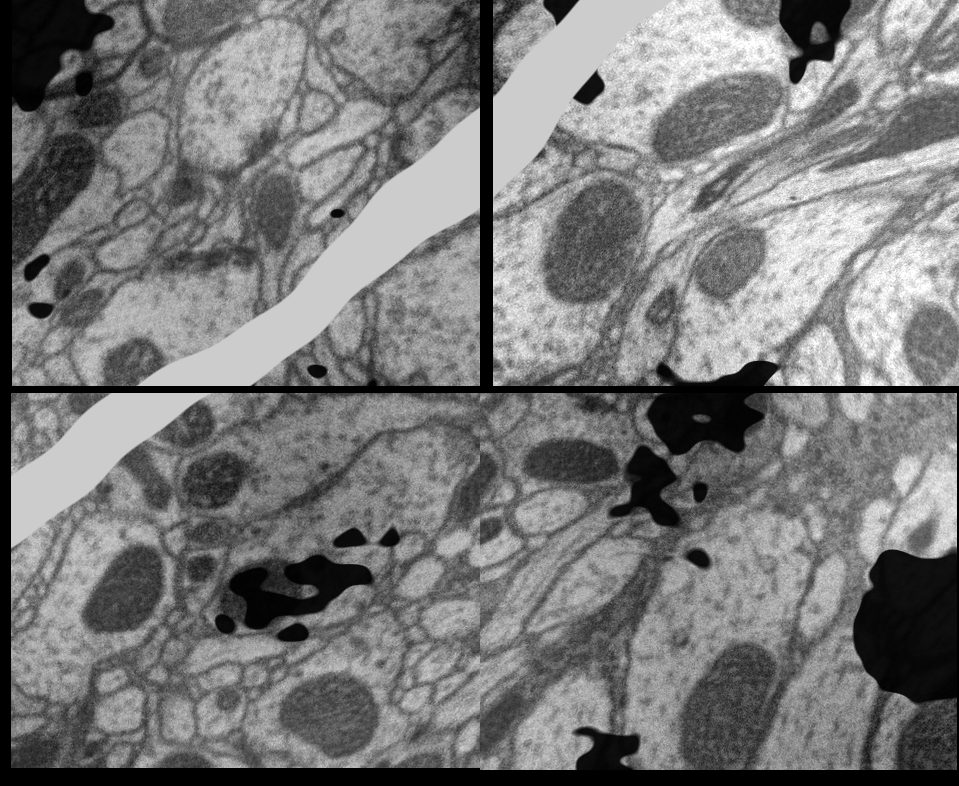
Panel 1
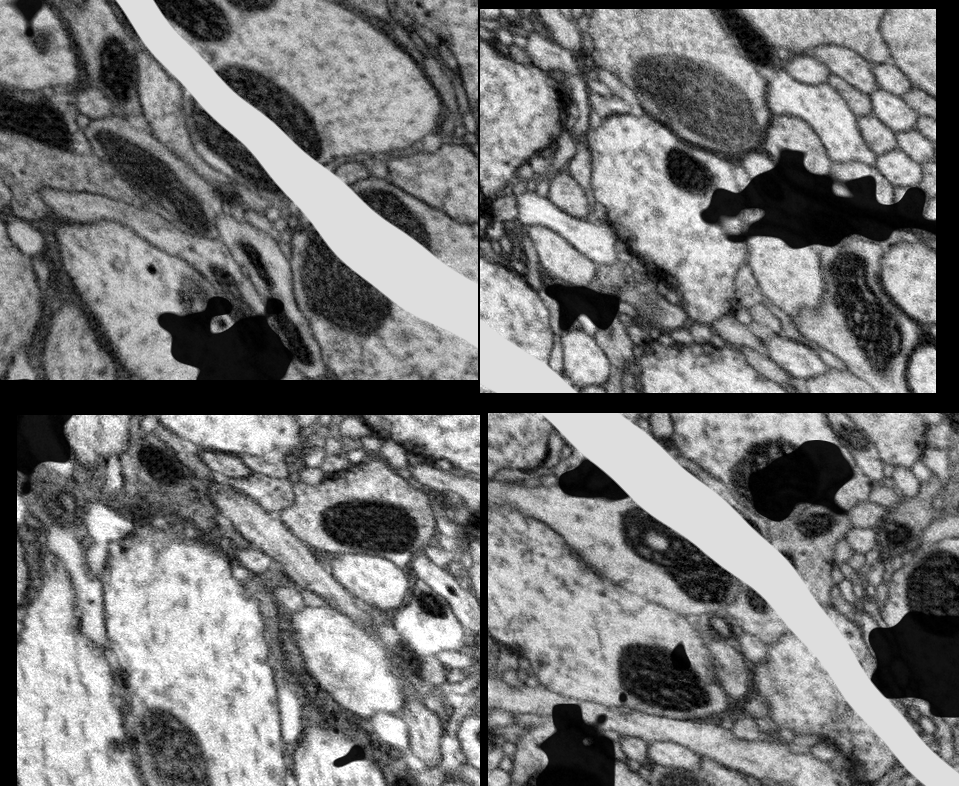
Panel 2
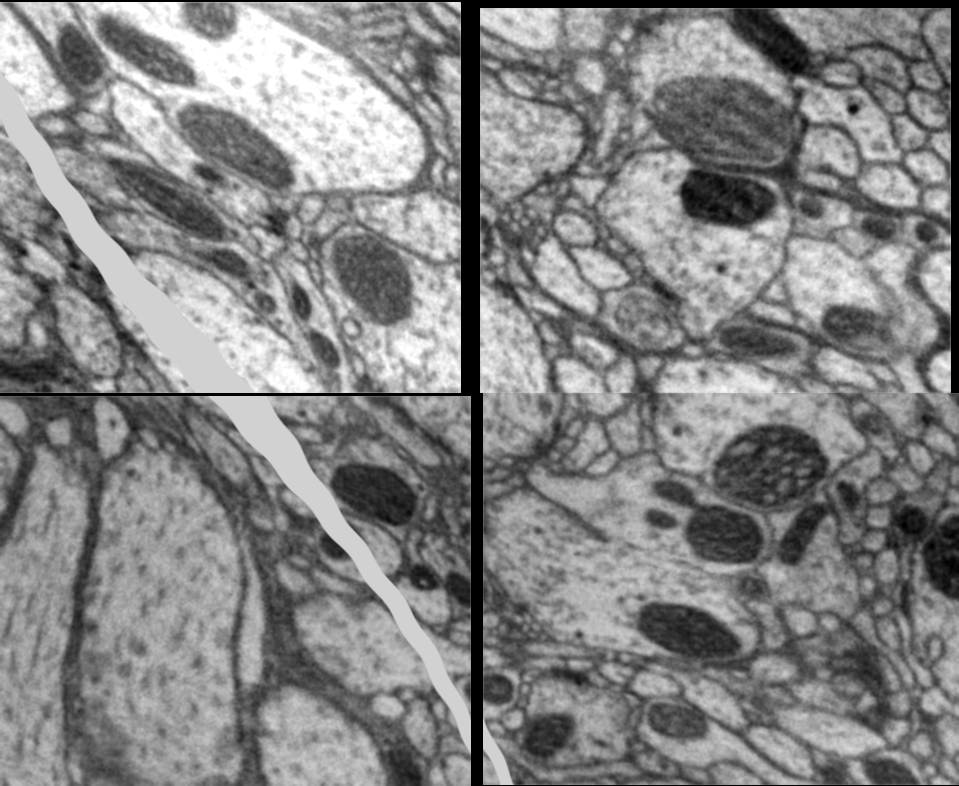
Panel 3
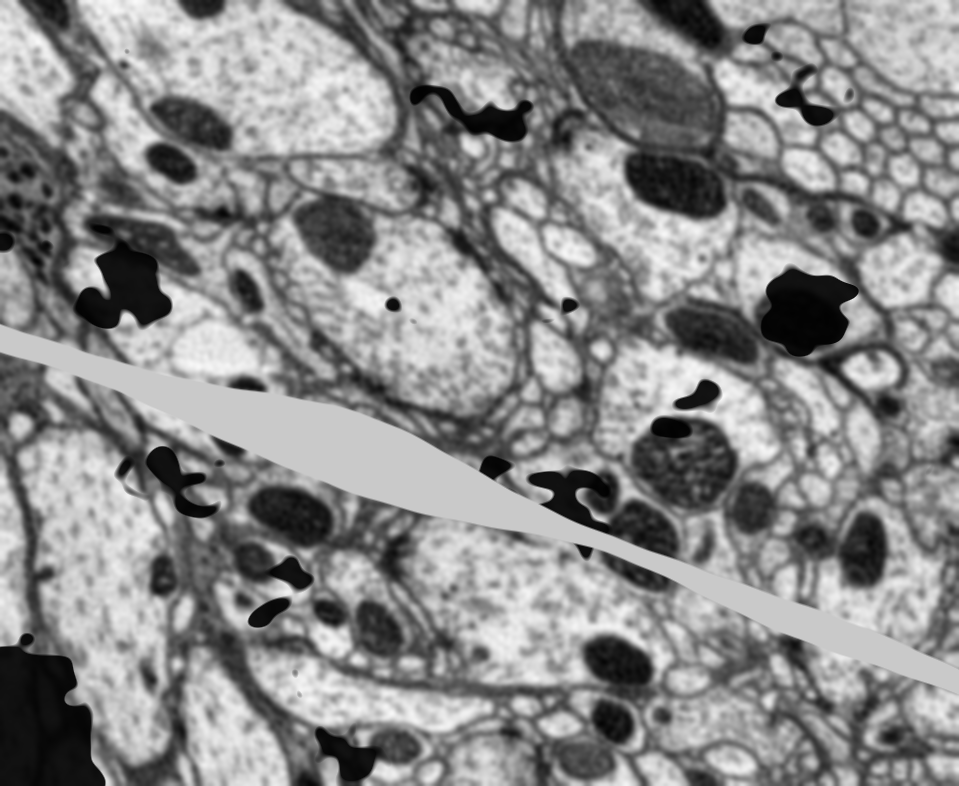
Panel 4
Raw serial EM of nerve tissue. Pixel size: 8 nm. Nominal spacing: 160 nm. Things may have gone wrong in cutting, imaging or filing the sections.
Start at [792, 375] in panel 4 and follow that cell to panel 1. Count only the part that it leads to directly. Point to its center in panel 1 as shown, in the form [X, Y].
[133, 247]

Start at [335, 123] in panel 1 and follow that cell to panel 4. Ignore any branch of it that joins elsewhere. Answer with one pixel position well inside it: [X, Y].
[563, 243]

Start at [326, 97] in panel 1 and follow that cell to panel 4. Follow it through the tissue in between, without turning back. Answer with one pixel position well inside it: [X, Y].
[521, 192]

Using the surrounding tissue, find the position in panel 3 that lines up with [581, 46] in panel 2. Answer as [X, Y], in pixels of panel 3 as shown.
[609, 84]

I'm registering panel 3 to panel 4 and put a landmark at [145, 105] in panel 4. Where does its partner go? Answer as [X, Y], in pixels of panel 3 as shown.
[181, 125]

